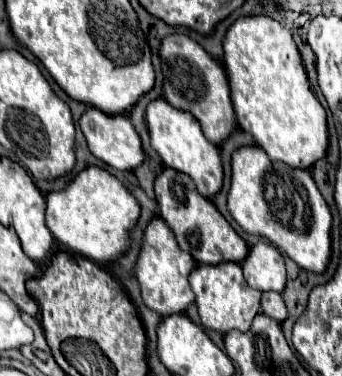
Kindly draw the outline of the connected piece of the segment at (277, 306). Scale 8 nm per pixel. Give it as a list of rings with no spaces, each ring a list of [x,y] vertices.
[[[273,291],[263,293],[261,311],[263,311],[265,315],[273,317],[273,319],[279,321],[279,323],[283,323],[283,319],[287,319],[287,307],[285,307],[285,303],[283,303],[281,293],[273,293]]]

